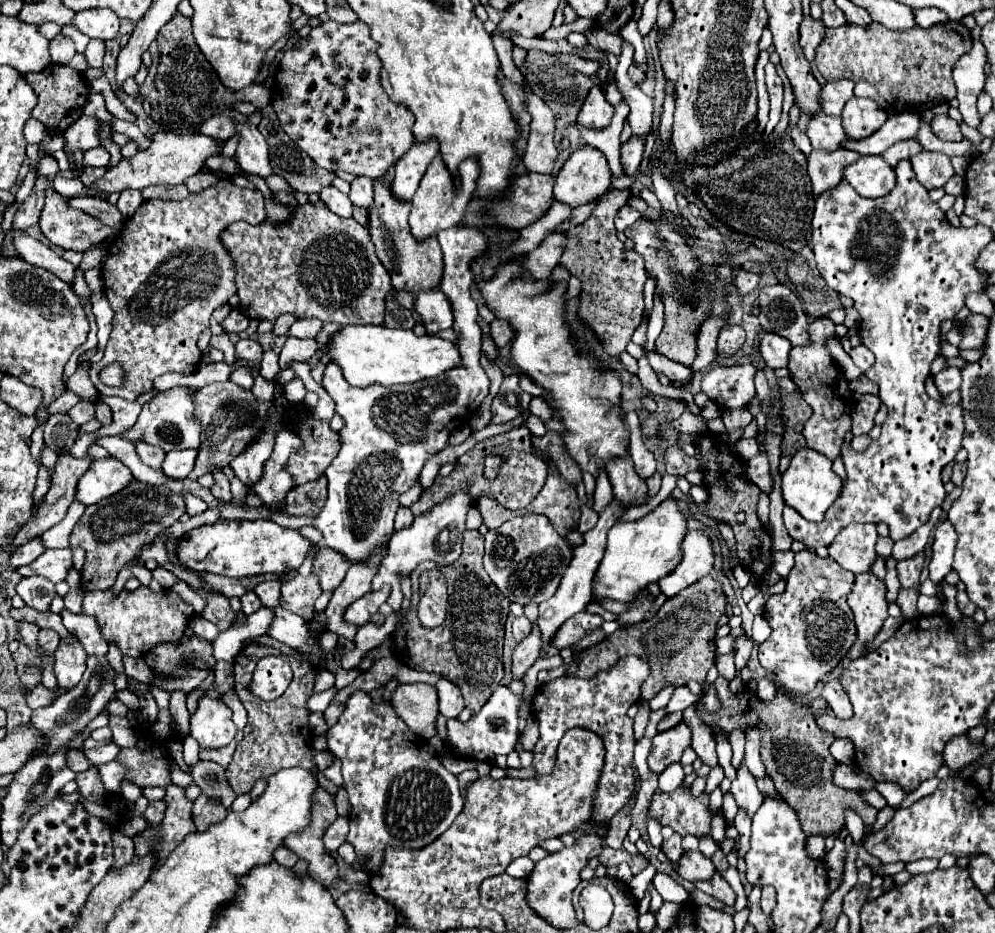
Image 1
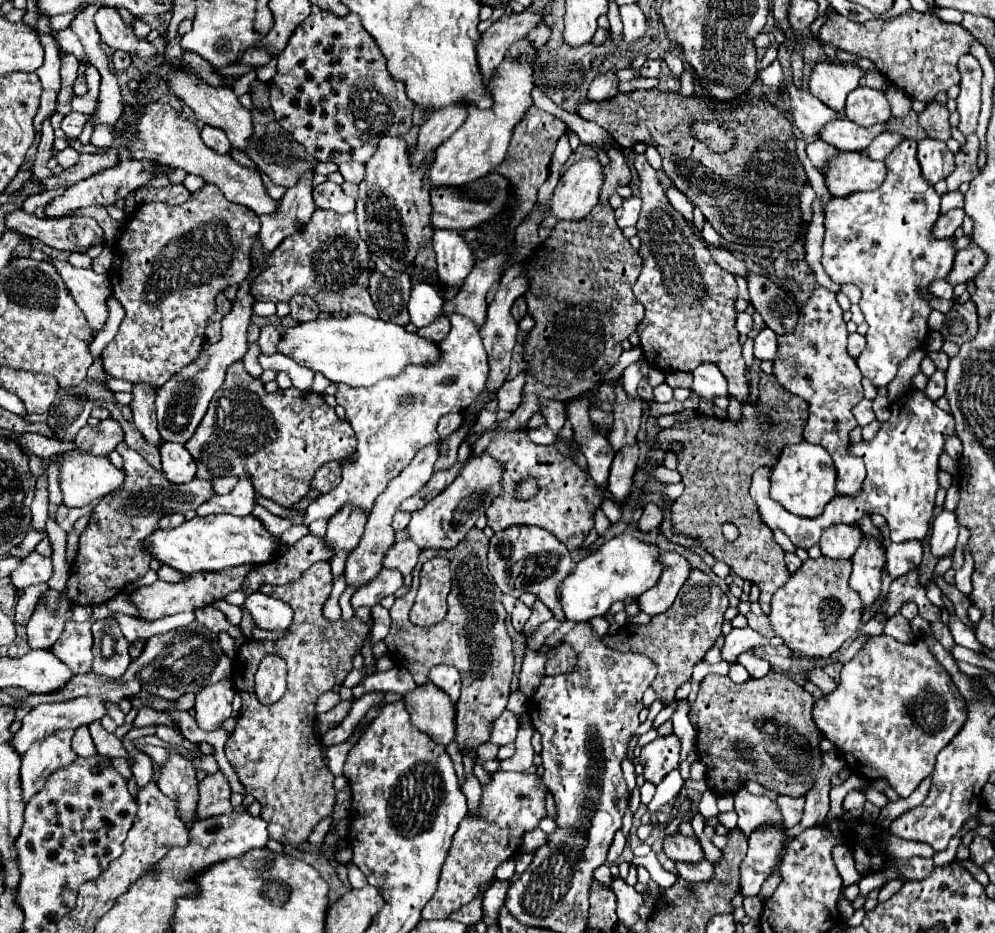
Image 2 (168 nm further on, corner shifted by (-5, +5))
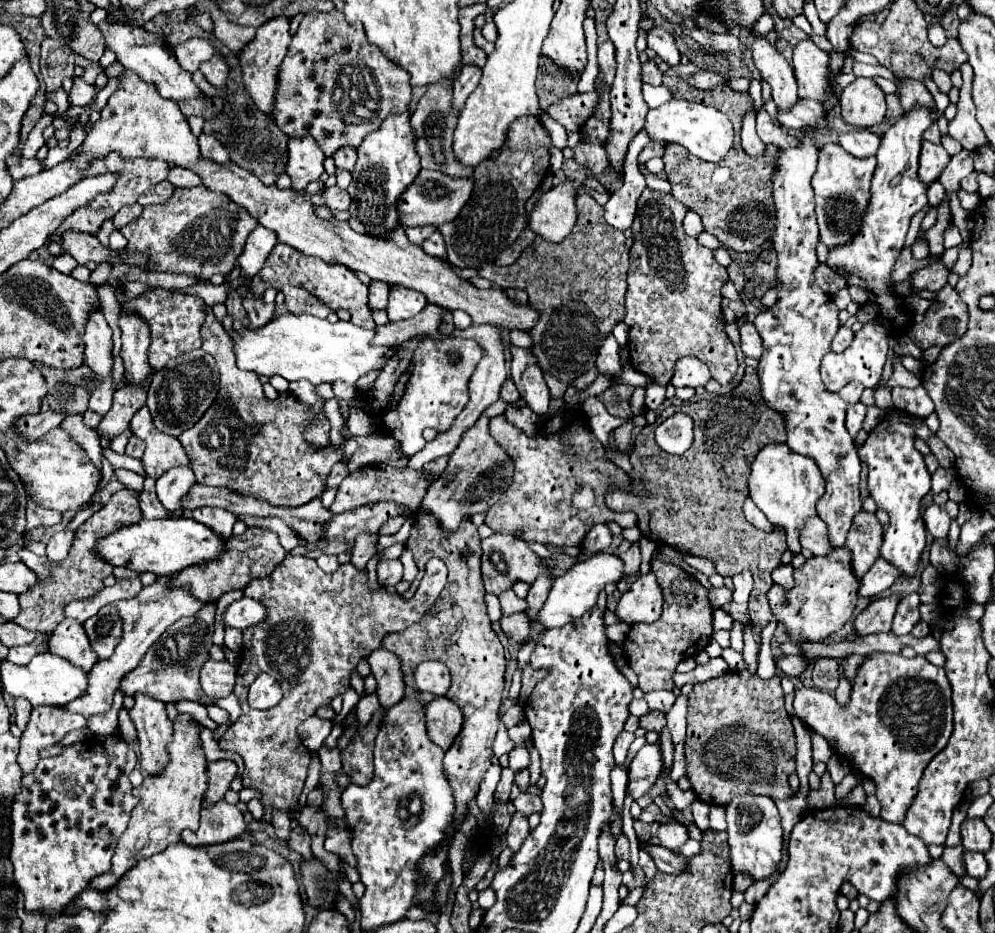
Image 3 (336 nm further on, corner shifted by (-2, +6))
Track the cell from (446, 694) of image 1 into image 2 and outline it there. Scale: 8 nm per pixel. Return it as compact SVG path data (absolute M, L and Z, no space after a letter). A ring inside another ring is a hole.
M438 664L430 670L428 674L428 682L432 682L434 686L438 686L440 690L444 690L452 702L458 702L460 696L460 674L454 666L448 664Z

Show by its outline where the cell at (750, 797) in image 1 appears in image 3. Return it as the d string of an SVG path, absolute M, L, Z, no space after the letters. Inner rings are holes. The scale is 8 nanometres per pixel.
M763 795L735 797L727 805L727 833L731 845L731 865L735 873L749 873L755 881L767 879L779 865L783 847L781 817L775 801Z

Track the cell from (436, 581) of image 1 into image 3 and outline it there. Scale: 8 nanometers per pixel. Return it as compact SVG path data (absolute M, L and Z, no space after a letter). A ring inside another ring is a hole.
M285 557L269 577L253 579L245 587L245 597L265 603L269 615L263 625L243 631L237 681L243 685L251 685L253 681L249 675L241 675L241 671L271 673L283 685L283 699L277 707L255 711L247 705L243 689L243 693L237 695L243 713L219 739L219 747L237 751L243 757L243 787L253 787L261 793L265 809L261 823L271 823L273 811L293 813L299 803L311 753L303 745L297 727L311 717L317 707L329 705L337 693L349 687L351 671L361 657L371 655L371 651L381 645L383 635L405 631L425 617L443 591L447 576L447 567L439 557L429 559L419 589L409 601L403 601L397 593L371 593L367 573L359 573L351 563L327 575L317 567L315 559Z

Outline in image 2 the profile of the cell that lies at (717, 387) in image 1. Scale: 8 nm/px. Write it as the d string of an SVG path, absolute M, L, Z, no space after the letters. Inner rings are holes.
M700 364L698 368L692 370L692 386L690 390L696 392L702 400L700 400L700 414L708 414L712 416L712 398L714 396L728 396L728 384L726 378L722 376L722 372L718 370L716 364Z

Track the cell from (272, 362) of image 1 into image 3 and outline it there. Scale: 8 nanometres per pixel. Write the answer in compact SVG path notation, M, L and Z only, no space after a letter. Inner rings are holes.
M249 293L247 299L243 301L243 307L249 315L249 325L247 329L259 329L263 325L267 325L271 319L273 319L273 311L275 311L275 305L273 303L263 303L261 299L253 299L253 295Z

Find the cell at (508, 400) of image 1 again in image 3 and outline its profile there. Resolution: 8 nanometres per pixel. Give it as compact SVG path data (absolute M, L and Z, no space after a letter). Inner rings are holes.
M507 379L507 381L503 383L503 387L501 387L501 401L513 405L513 403L517 403L519 399L521 399L521 395L519 395L515 383L513 383L511 379Z

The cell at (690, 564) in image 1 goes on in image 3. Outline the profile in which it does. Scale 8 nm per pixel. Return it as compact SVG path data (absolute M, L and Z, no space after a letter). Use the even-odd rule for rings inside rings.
M653 571L641 575L627 593L621 595L615 615L625 623L655 623L663 609L663 589Z

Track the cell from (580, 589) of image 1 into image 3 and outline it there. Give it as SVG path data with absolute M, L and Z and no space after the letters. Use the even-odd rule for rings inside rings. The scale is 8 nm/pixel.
M625 423L625 425L621 425L621 427L617 427L613 431L615 445L617 445L617 449L621 453L629 453L629 449L631 449L631 429L633 429L633 425L631 423Z

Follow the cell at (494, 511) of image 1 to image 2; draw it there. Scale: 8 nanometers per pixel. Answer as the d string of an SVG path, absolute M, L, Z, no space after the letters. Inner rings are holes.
M500 430L490 446L488 452L494 454L498 462L504 464L504 478L502 486L504 492L500 498L492 502L492 506L486 510L488 526L498 532L514 524L526 524L526 526L540 526L550 530L568 550L580 548L584 538L590 534L594 524L594 512L602 506L602 502L610 496L604 488L596 486L596 482L584 472L570 456L562 456L556 446L538 446L534 444L524 430L510 432ZM528 476L538 478L538 494L530 500L518 500L516 488L520 480L526 480Z

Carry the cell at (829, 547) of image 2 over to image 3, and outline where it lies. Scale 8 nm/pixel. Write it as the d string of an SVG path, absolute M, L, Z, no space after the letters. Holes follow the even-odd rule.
M811 517L811 521L807 521L799 533L799 543L813 555L829 555L835 549L829 541L829 529L819 517Z

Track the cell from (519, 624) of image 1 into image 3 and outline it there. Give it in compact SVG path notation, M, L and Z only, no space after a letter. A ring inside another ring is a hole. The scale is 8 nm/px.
M513 591L501 593L501 595L499 595L499 601L501 601L501 611L503 611L503 615L521 613L521 611L525 611L525 609L527 609L525 599L519 599Z

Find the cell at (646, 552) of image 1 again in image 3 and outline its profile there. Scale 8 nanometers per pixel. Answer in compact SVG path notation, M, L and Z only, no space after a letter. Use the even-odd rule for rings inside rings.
M603 551L587 557L585 561L575 563L565 575L555 579L555 583L549 591L549 597L545 601L545 607L541 609L541 613L535 621L543 623L547 629L553 629L553 627L567 625L571 619L581 617L585 611L595 607L597 597L605 589L607 583L619 583L623 579L623 567L625 567L625 563L617 555L603 553Z

